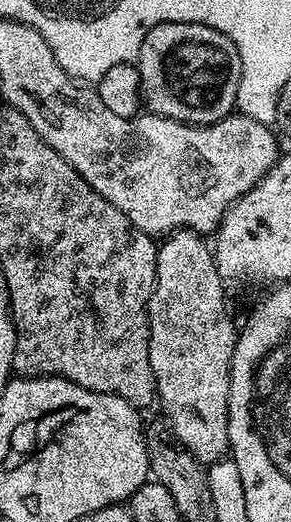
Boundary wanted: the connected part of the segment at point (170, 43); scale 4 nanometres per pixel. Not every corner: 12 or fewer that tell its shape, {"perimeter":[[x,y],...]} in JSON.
{"perimeter":[[168,21],[137,52],[146,110],[188,125],[234,112],[241,56]]}

